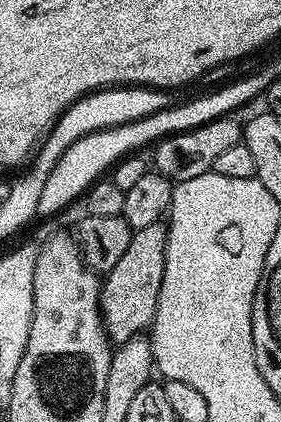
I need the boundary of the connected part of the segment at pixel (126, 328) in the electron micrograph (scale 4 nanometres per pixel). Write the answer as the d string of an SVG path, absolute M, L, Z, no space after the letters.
M164 222L147 225L147 229L133 232L131 245L115 264L115 269L104 272L101 284L101 320L109 342L120 345L131 341L136 335L150 330L157 312L159 289L163 285L167 227Z

